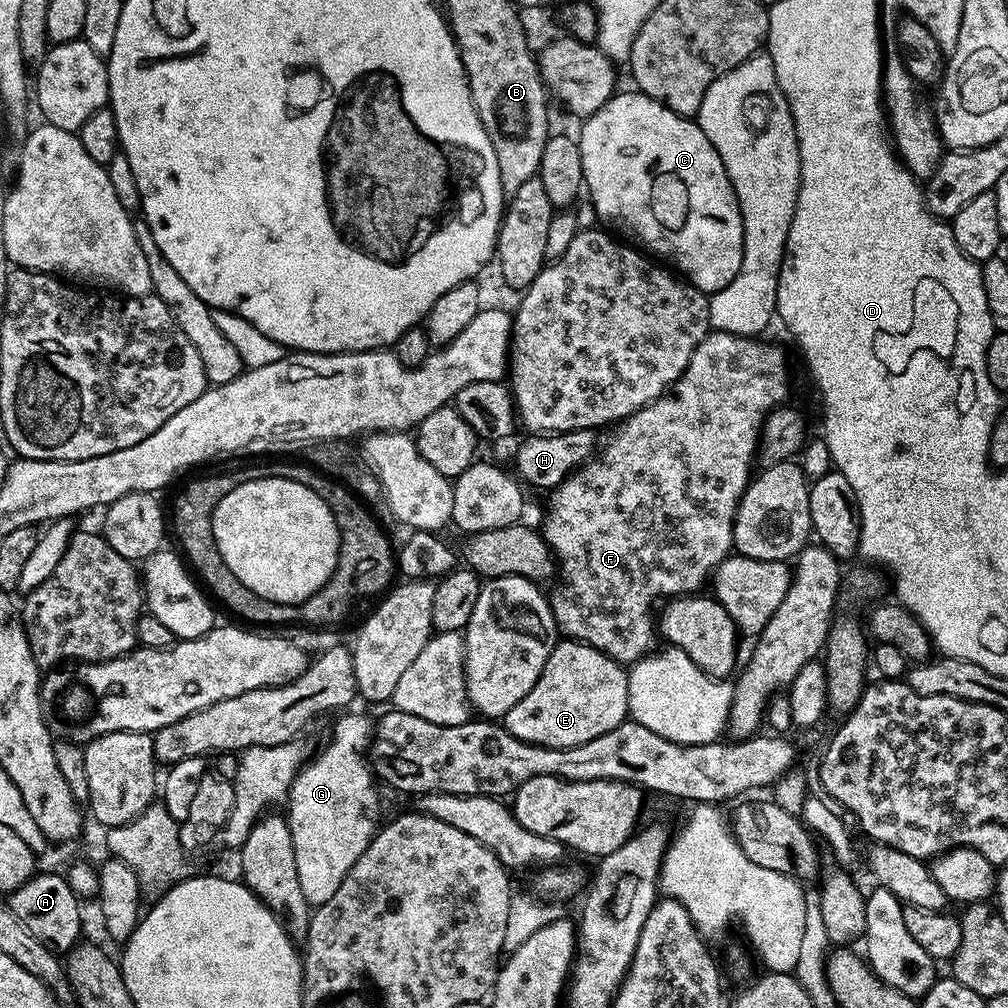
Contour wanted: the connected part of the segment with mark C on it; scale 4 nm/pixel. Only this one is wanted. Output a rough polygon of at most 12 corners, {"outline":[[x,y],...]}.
{"outline":[[639,90],[581,123],[602,219],[706,294],[744,249],[695,119]]}

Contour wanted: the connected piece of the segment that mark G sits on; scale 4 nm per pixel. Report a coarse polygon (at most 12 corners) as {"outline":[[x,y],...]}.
{"outline":[[335,717],[288,791],[298,883],[334,898],[378,831],[374,724]]}

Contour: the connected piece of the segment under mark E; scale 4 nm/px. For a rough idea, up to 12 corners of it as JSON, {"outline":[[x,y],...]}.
{"outline":[[561,639],[502,718],[527,744],[582,746],[629,719],[625,665]]}

